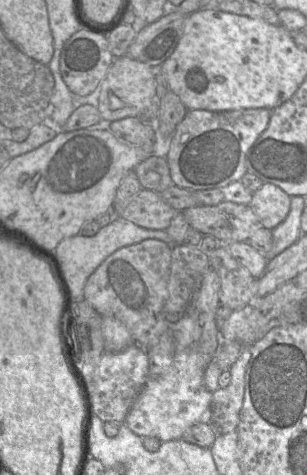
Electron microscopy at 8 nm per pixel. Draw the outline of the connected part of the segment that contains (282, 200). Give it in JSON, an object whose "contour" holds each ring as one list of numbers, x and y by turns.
{"contour":[[263,183,258,190,253,192,250,206,257,215,259,224,272,230,287,217,291,197,278,186]]}

